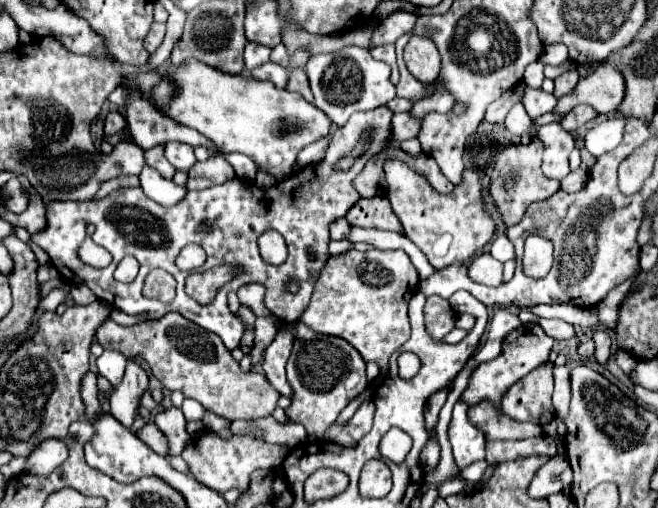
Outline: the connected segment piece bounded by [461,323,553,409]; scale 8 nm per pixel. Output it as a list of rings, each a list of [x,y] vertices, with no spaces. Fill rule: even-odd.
[[[527,323],[527,325],[521,325],[519,329],[515,329],[513,333],[509,333],[505,339],[503,339],[503,349],[501,349],[501,355],[493,361],[487,361],[487,363],[481,363],[473,373],[471,373],[471,379],[469,379],[469,385],[467,389],[463,391],[463,401],[467,401],[471,407],[477,405],[477,403],[493,403],[493,407],[501,409],[501,399],[505,395],[505,391],[509,391],[509,387],[513,383],[517,383],[519,379],[523,379],[529,371],[537,369],[541,363],[547,363],[549,361],[549,353],[551,353],[551,347],[553,347],[553,339],[545,335],[545,331],[535,325],[535,323]]]

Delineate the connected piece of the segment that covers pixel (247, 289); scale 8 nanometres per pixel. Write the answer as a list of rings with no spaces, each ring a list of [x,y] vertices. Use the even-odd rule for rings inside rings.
[[[251,283],[251,285],[245,285],[239,289],[237,297],[243,305],[249,305],[249,309],[255,311],[255,317],[267,317],[269,311],[267,307],[263,305],[263,293],[265,293],[265,287],[263,285],[257,285],[257,283]]]

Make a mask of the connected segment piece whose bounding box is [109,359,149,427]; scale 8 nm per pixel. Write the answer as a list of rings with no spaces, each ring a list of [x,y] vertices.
[[[129,359],[123,381],[109,393],[111,415],[125,427],[131,427],[139,413],[139,401],[147,389],[149,389],[147,373],[135,361]]]

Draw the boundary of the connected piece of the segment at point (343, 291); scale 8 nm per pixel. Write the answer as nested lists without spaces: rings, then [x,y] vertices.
[[[351,249],[339,257],[329,257],[325,267],[321,269],[321,277],[315,283],[311,303],[305,311],[305,315],[301,315],[301,321],[317,333],[335,335],[335,337],[349,341],[353,347],[357,347],[357,351],[361,353],[361,357],[367,363],[369,361],[377,363],[381,367],[381,373],[387,375],[389,373],[389,357],[411,335],[407,307],[409,307],[409,299],[417,291],[419,291],[419,275],[417,275],[417,269],[413,267],[413,263],[409,261],[405,251],[371,249],[371,251],[361,253],[357,249]]]

